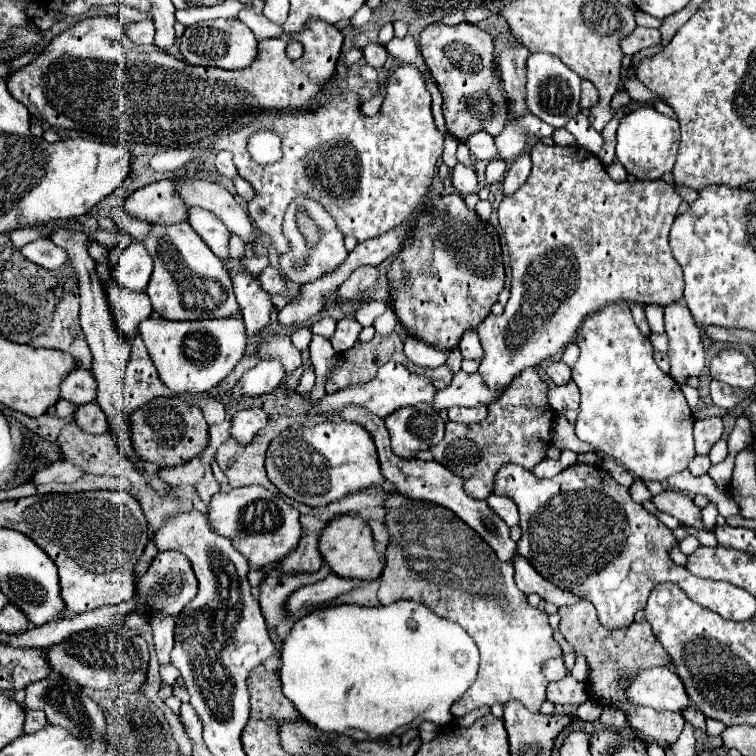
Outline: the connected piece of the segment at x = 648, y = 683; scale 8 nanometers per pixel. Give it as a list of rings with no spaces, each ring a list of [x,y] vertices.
[[[651,668],[635,678],[629,688],[629,700],[639,706],[651,706],[653,710],[683,710],[691,706],[683,682],[669,668]]]

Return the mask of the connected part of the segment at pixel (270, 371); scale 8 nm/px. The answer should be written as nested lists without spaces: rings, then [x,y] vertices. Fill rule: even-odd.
[[[277,358],[261,360],[255,368],[247,370],[239,382],[239,392],[243,398],[255,398],[275,390],[285,378],[285,368]]]

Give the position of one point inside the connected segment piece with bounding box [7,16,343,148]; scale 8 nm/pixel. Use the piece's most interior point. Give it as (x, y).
(92, 78)

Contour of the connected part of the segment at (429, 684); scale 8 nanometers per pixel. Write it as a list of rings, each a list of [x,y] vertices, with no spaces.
[[[403,600],[403,602],[395,602],[395,604],[389,604],[389,606],[377,606],[377,608],[343,604],[343,606],[325,608],[325,610],[315,610],[311,614],[303,616],[301,620],[295,622],[293,630],[283,640],[281,670],[279,670],[281,684],[283,684],[283,694],[295,704],[295,708],[299,710],[299,714],[307,722],[311,722],[321,732],[329,732],[329,734],[333,732],[333,734],[349,736],[355,741],[387,740],[391,734],[401,736],[403,732],[407,732],[411,728],[419,728],[419,724],[423,724],[423,722],[433,722],[439,728],[451,724],[453,722],[451,706],[455,704],[455,700],[459,700],[467,692],[467,688],[471,688],[471,684],[477,678],[477,672],[479,672],[479,650],[477,650],[477,644],[471,640],[471,636],[459,624],[435,616],[427,606],[423,606],[419,602],[413,602],[413,600]]]

